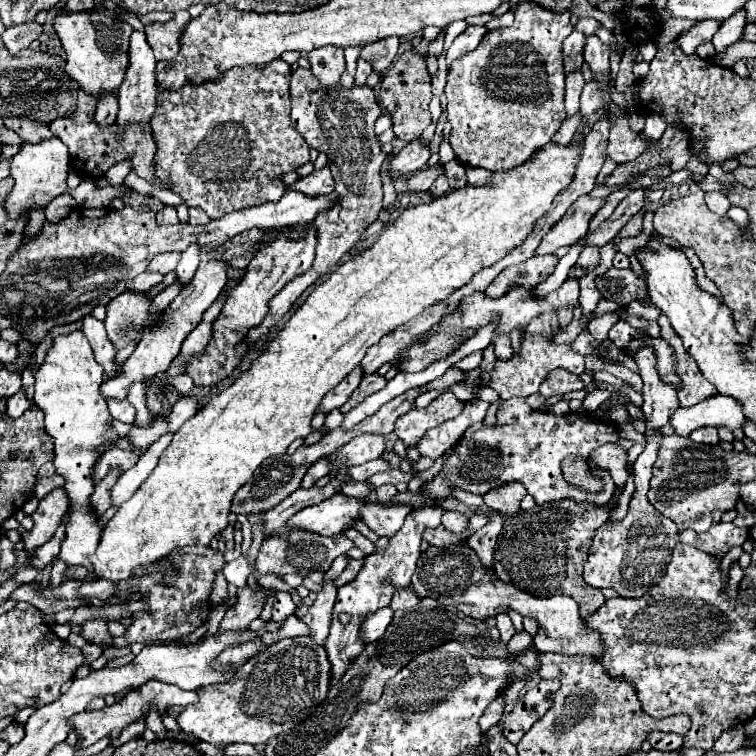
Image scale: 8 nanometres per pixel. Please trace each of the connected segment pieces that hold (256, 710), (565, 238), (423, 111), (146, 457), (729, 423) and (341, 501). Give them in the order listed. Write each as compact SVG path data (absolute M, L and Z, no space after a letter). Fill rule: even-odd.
M292 637L282 639L274 643L270 649L258 653L256 657L248 659L234 675L230 683L222 685L204 685L198 687L198 703L188 705L186 711L182 711L176 721L180 731L194 735L198 741L212 743L218 749L224 749L230 743L250 743L260 745L266 743L270 737L280 735L282 731L288 731L290 727L296 727L326 699L328 687L330 687L330 661L324 647L318 647L318 643L312 643L310 637Z
M582 195L562 217L562 221L558 221L552 231L542 239L540 247L538 247L538 255L544 253L554 253L560 247L568 247L574 245L580 237L584 237L588 233L588 225L592 221L592 217L604 207L604 203L608 201L608 197L600 197L594 199L590 195Z
M414 49L402 53L392 63L392 67L384 73L384 77L380 81L378 97L380 97L382 109L394 119L392 129L394 129L396 137L400 137L406 143L418 139L422 135L422 131L432 123L430 111L428 111L428 103L432 99L432 89L430 89L430 75L428 75L428 67L426 67L426 57Z
M172 433L162 435L162 439L158 439L158 441L140 457L140 461L138 461L132 469L128 469L128 471L116 481L116 485L114 485L114 489L112 489L112 507L120 507L124 501L128 501L128 499L136 493L136 489L140 487L140 483L142 483L142 481L152 473L152 469L156 467L158 457L160 457L162 451L170 445L170 441L172 441Z
M714 395L710 399L704 399L702 403L694 407L678 407L674 415L670 417L670 425L674 427L674 433L680 437L688 437L698 427L728 427L738 429L744 423L742 407L738 401L726 395Z
M342 493L334 495L332 499L326 499L318 505L304 507L286 523L284 529L290 527L302 527L320 535L340 535L346 529L354 525L354 521L362 519L360 509L364 503L354 497L346 497Z

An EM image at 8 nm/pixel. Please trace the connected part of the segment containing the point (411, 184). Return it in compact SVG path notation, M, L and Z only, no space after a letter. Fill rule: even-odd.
M438 163L438 165L434 165L434 167L426 167L424 171L412 175L412 177L406 181L406 183L408 183L408 185L406 185L408 191L412 191L412 193L428 191L428 187L436 181L438 175L442 175L442 171L444 171L444 167Z

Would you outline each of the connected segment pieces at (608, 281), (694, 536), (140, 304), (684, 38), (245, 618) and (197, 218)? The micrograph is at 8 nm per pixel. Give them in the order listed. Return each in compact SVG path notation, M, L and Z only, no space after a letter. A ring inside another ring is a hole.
M612 267L604 277L596 279L596 287L600 293L622 307L628 307L632 301L646 303L650 301L646 291L646 271L636 275L632 269L616 269Z
M718 523L710 531L680 531L680 541L694 545L702 551L710 551L716 557L724 557L732 547L742 545L748 539L746 527L736 527L734 523Z
M120 293L110 305L106 305L106 333L116 349L126 347L128 341L138 341L142 337L142 321L146 319L152 299L146 295L126 295Z
M716 19L700 21L698 25L694 25L692 29L684 31L684 33L678 37L680 49L682 49L686 55L696 53L696 47L698 47L698 45L702 45L702 43L706 43L706 41L712 41L714 31L718 31L720 25L722 25L722 21L716 21Z
M242 587L236 591L238 601L234 607L226 611L226 617L220 623L220 631L230 631L230 629L248 629L248 623L258 619L260 611L264 609L266 599L274 593L274 589L252 589L252 587Z
M200 207L189 208L189 224L190 225L205 225L208 224L211 219Z

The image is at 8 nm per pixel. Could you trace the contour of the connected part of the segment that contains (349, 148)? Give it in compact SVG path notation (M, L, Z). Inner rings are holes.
M298 67L292 73L290 101L292 101L292 125L300 131L300 135L304 137L310 149L328 155L328 167L334 175L334 191L338 195L338 203L326 211L320 211L314 219L314 227L318 233L318 247L310 271L294 277L270 301L270 311L266 319L258 327L254 327L248 335L250 343L264 337L276 325L276 319L286 315L292 309L294 301L312 283L326 277L340 261L344 261L344 257L356 245L356 241L366 231L366 227L378 219L378 213L382 209L380 167L386 159L386 153L382 151L382 143L374 133L374 123L382 115L374 89L368 85L342 87L342 83L336 83L332 87L322 87L310 69Z

